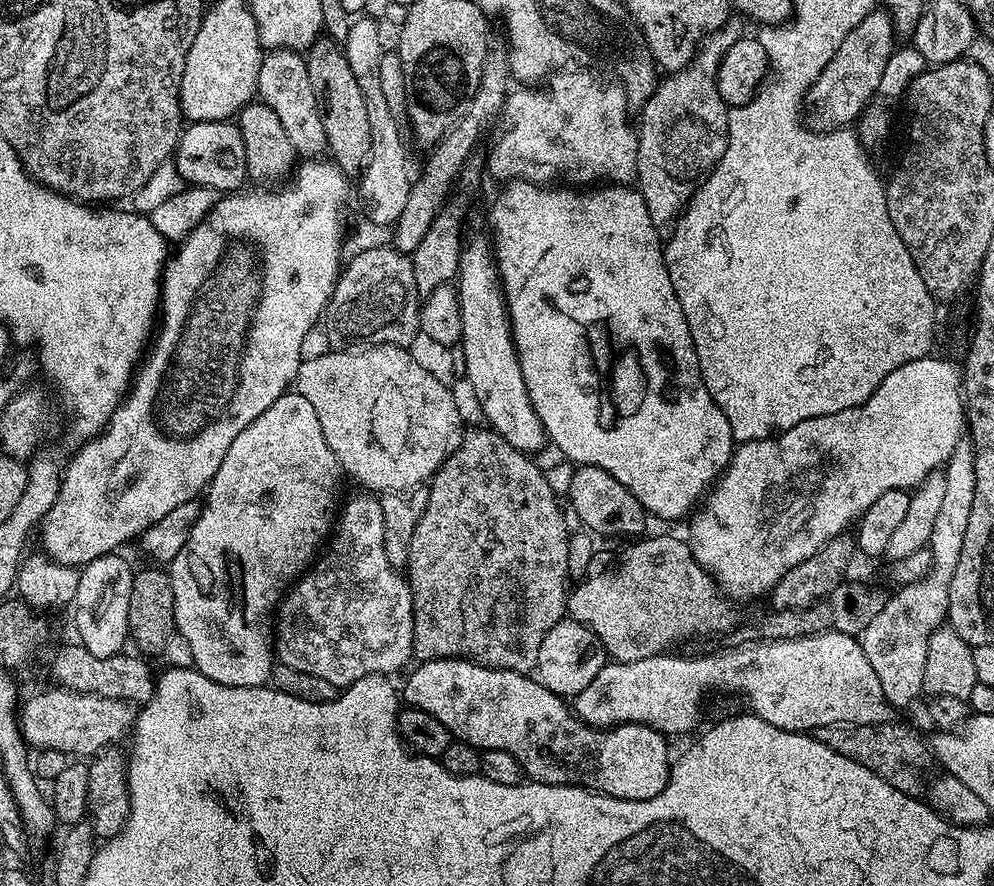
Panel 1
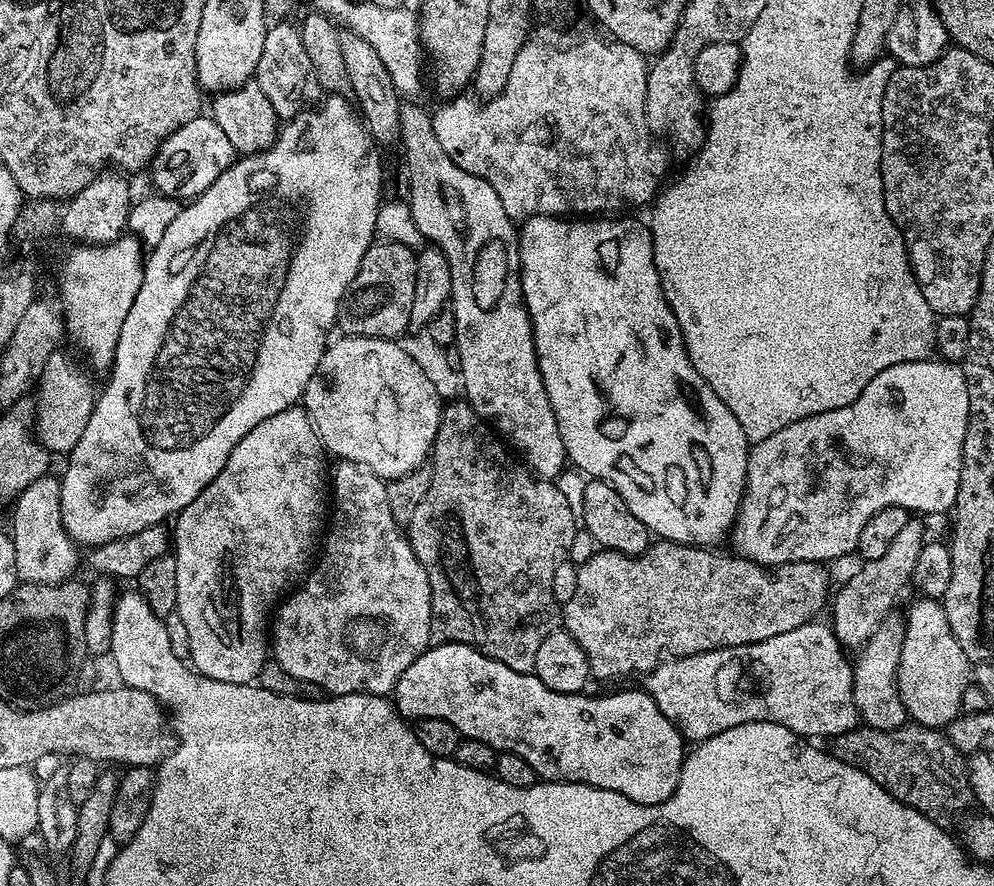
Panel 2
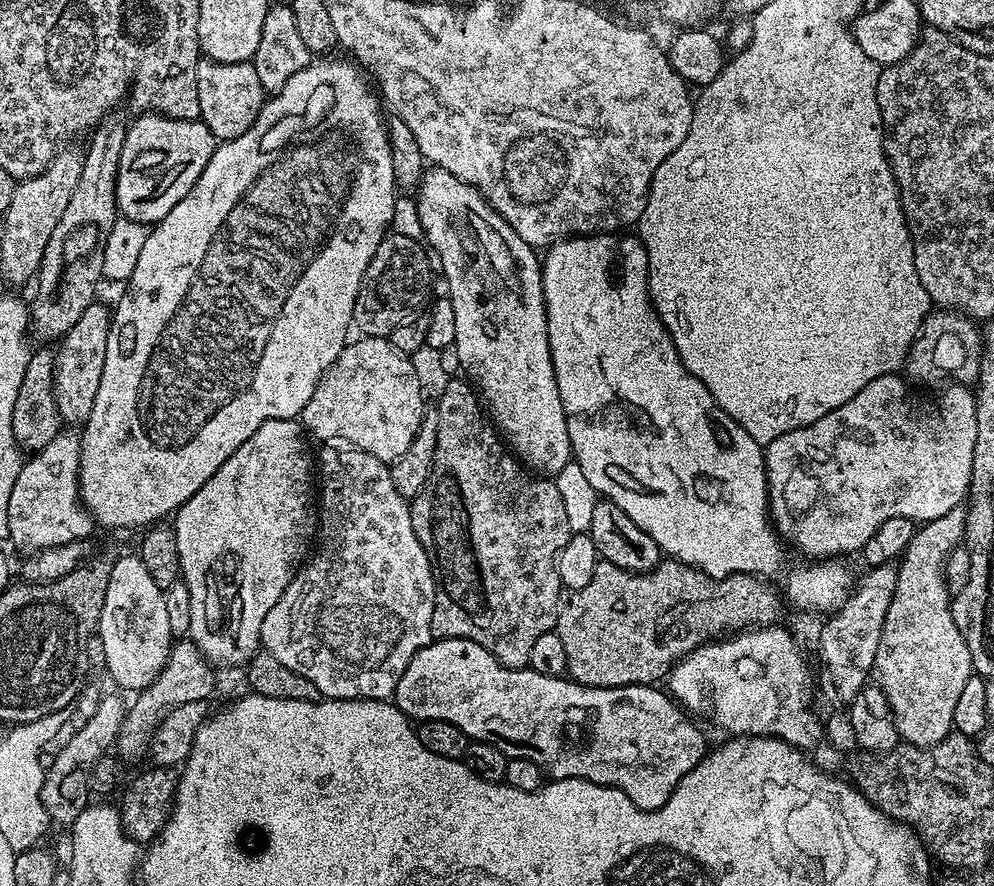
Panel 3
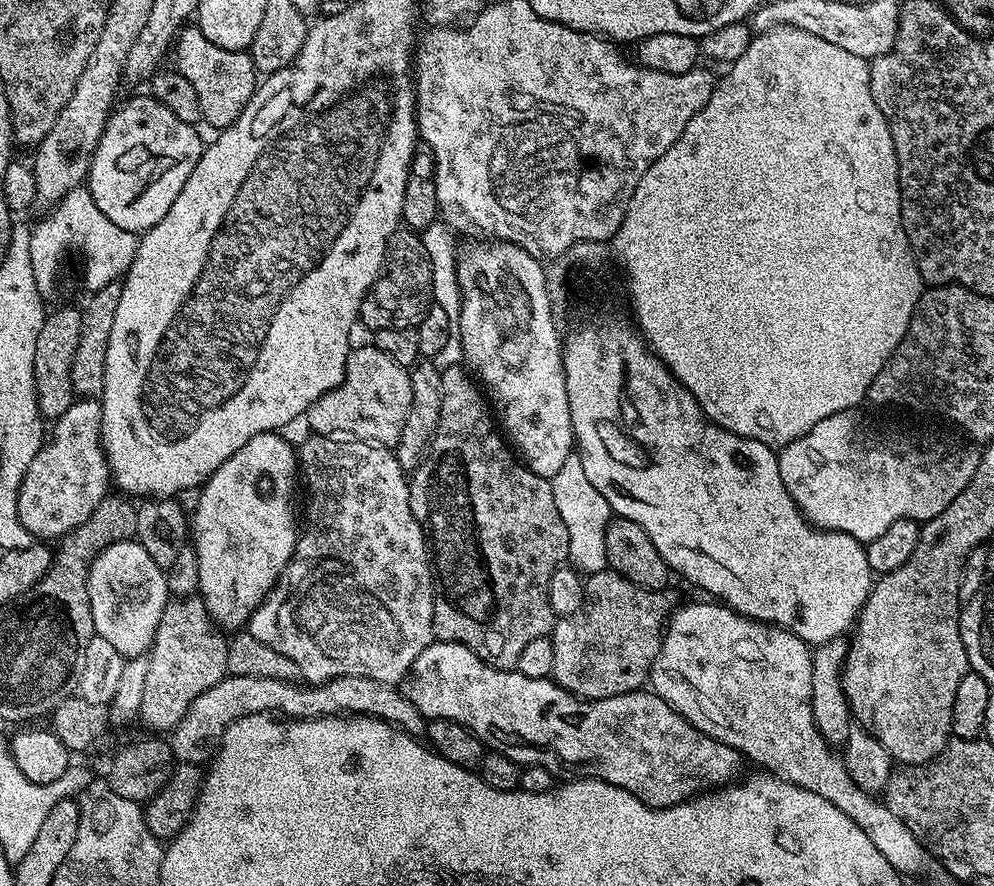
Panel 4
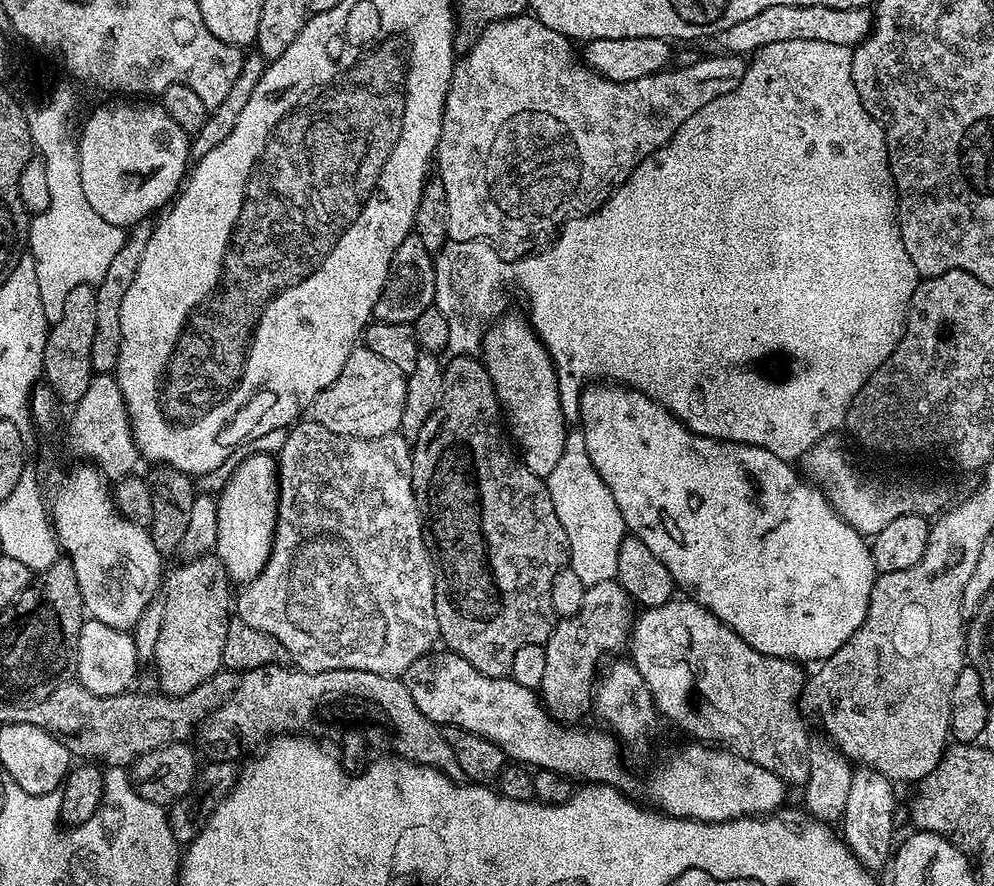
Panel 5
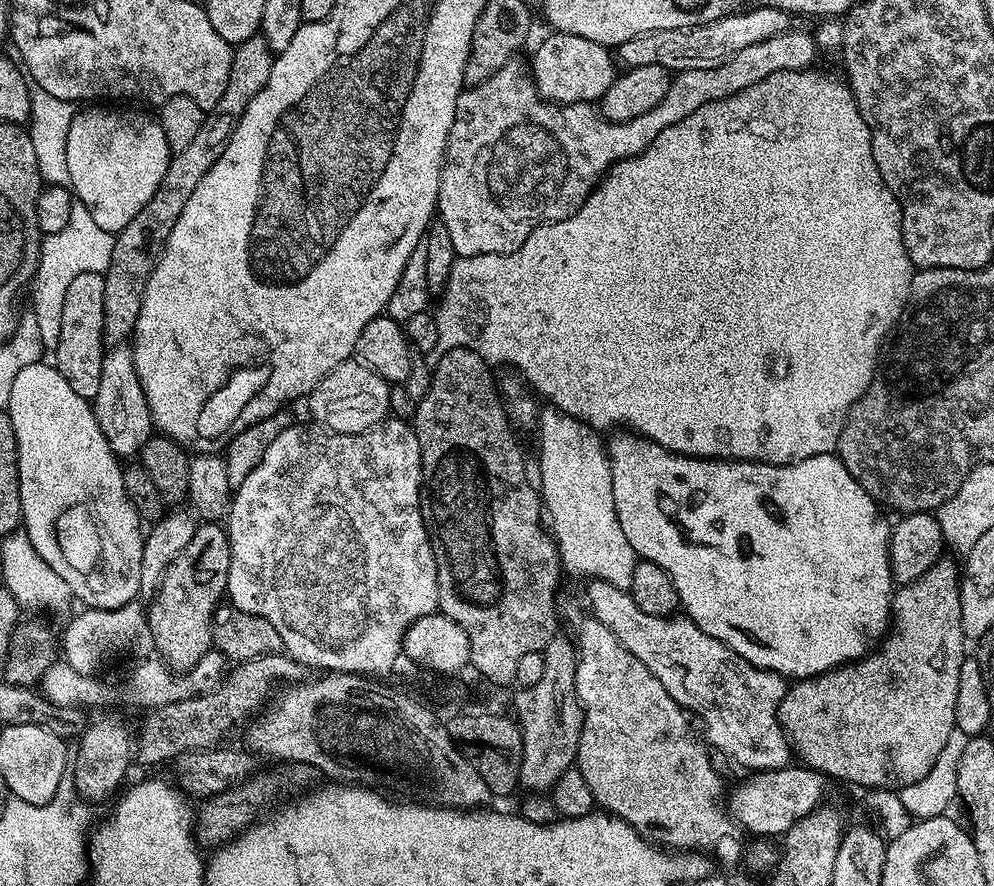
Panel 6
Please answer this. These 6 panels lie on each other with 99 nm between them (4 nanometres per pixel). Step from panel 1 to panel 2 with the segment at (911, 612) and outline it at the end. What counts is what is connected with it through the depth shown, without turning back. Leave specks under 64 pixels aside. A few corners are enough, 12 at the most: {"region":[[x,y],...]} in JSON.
{"region":[[903,619],[864,644],[854,698],[867,727],[909,723],[896,681]]}

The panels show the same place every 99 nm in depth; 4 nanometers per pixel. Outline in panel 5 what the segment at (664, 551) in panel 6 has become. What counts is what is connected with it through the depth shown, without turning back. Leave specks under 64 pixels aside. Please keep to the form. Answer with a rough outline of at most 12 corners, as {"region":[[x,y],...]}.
{"region":[[596,382],[625,529],[742,642],[828,660],[869,541],[791,463]]}

